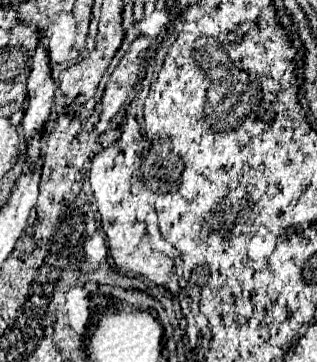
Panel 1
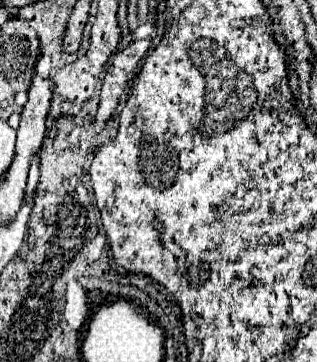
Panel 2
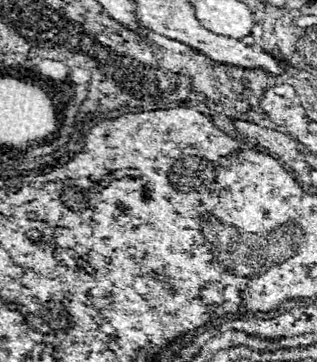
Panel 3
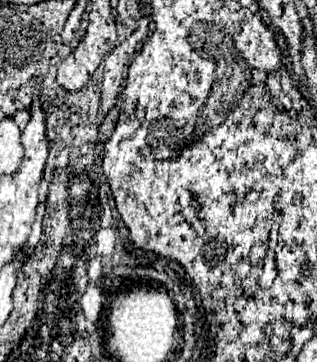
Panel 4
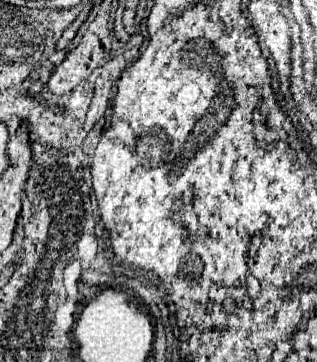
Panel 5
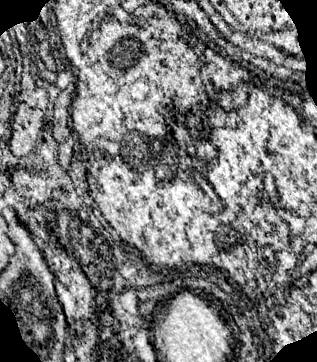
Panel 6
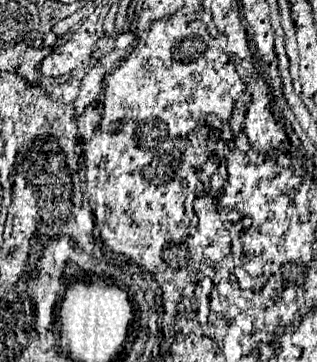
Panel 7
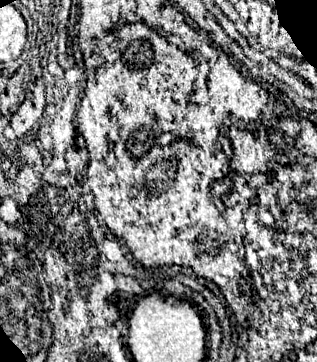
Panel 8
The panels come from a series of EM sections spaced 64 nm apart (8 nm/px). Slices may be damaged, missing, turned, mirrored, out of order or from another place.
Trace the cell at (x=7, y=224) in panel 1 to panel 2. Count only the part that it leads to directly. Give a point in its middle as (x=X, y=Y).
(x=4, y=243)

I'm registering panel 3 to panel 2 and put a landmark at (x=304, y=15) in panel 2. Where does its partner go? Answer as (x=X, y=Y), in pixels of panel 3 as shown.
(x=312, y=342)

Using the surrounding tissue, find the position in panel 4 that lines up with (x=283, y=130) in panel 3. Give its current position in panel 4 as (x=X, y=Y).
(x=103, y=65)

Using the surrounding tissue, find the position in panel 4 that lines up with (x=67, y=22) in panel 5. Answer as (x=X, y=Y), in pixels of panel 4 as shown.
(x=68, y=15)

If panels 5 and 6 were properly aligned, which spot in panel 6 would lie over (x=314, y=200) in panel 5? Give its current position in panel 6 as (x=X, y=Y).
(x=302, y=118)

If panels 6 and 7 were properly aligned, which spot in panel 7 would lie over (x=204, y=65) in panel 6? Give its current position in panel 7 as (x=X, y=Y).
(x=252, y=101)

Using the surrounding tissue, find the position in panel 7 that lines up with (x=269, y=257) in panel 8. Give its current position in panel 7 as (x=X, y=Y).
(x=219, y=289)

